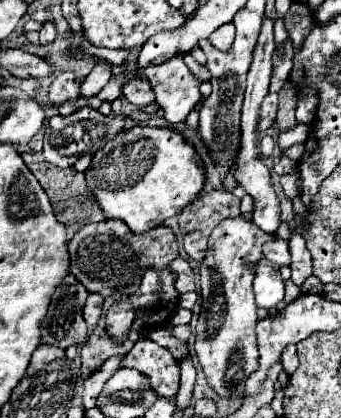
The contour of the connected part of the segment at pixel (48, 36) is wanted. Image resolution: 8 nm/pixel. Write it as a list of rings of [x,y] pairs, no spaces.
[[[52,18],[44,20],[42,28],[40,28],[40,44],[48,44],[48,42],[54,42],[56,38],[56,24]]]

